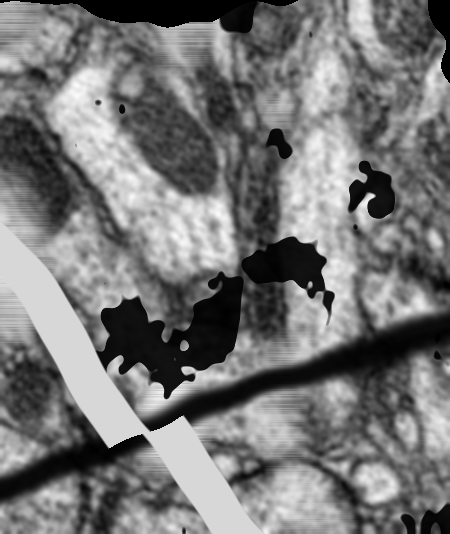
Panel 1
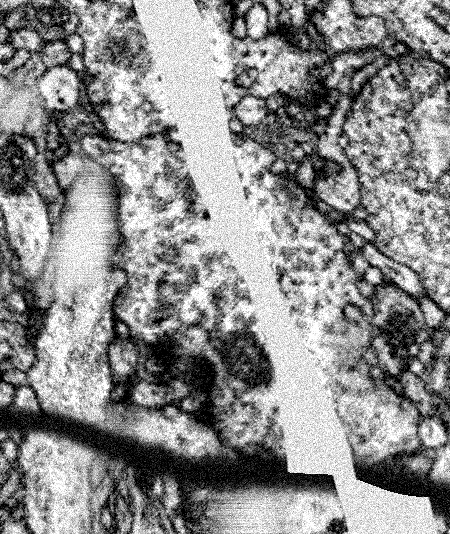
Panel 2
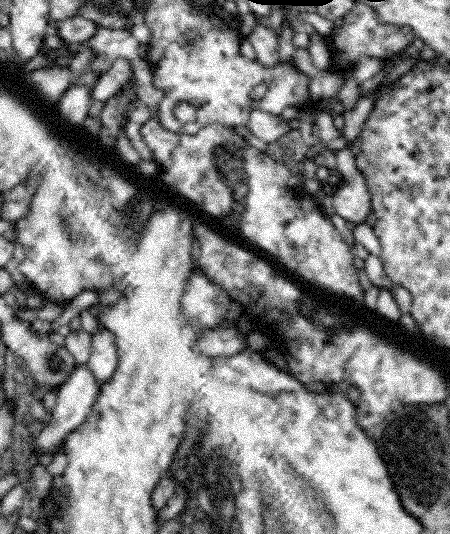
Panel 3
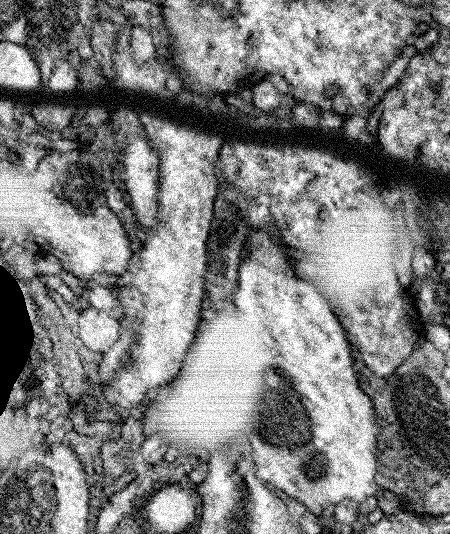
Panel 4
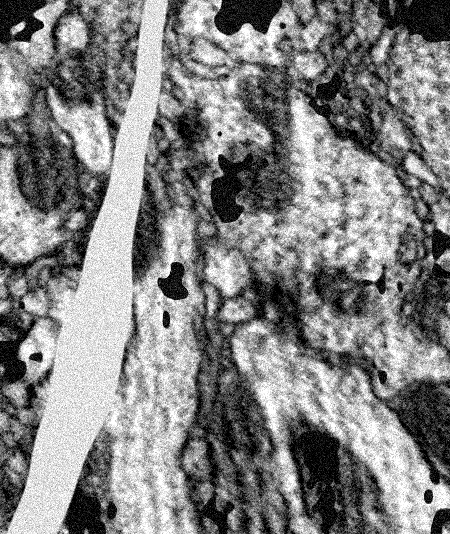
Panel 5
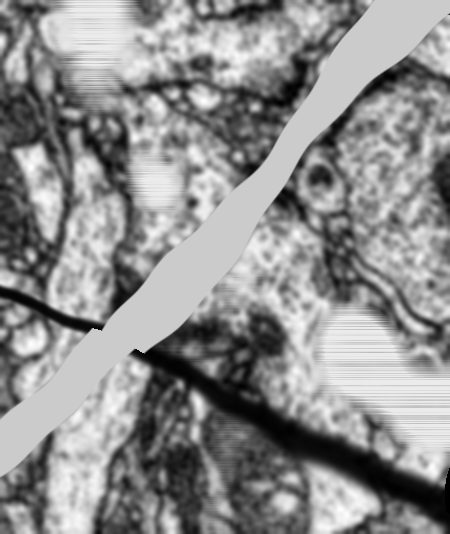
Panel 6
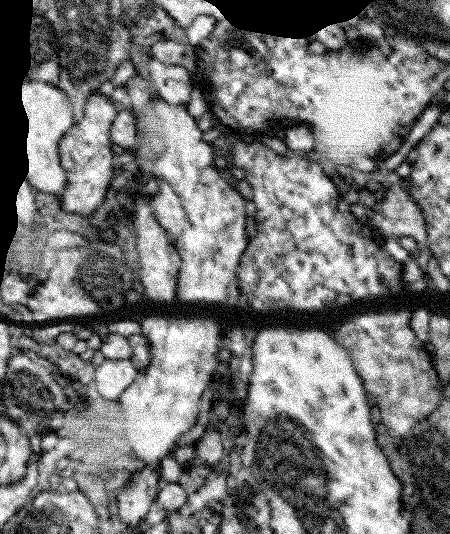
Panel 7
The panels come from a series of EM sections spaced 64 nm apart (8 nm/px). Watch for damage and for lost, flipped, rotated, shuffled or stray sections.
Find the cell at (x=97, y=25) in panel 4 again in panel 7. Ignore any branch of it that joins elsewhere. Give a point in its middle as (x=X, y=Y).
(x=138, y=87)

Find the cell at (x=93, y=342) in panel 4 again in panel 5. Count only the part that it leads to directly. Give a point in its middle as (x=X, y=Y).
(x=64, y=295)

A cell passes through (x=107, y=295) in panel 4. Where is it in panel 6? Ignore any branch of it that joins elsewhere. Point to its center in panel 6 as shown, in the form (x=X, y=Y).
(x=18, y=314)

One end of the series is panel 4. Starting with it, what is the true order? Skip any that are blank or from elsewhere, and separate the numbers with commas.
4, 7, 1, 6, 2, 3, 5

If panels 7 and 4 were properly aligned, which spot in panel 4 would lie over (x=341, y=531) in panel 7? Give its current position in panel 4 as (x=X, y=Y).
(x=326, y=473)

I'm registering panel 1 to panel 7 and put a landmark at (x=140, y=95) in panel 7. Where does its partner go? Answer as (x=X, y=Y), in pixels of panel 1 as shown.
(x=404, y=462)

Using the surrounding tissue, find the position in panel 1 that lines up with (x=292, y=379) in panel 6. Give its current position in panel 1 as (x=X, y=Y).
(x=129, y=292)

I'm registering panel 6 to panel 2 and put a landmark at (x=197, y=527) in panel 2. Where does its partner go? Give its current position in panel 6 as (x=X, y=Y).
(x=239, y=513)

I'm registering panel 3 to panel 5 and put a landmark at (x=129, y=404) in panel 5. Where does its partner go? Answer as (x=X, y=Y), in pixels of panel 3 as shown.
(x=102, y=439)

